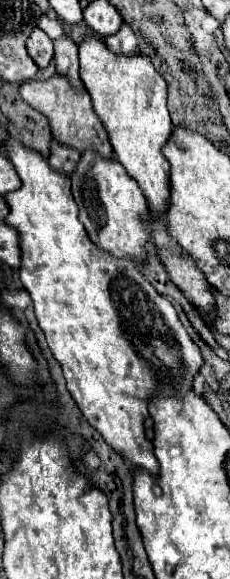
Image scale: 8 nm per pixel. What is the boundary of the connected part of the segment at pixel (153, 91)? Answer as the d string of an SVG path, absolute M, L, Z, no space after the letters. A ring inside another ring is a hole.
M83 36L83 42L79 44L79 62L81 62L81 80L91 94L95 114L101 118L101 122L107 128L109 142L113 146L113 152L117 160L125 166L125 170L139 182L145 198L149 200L151 210L163 212L167 206L167 192L169 192L169 162L161 154L161 146L171 136L173 124L167 110L167 84L161 78L161 74L155 70L153 62L145 54L115 54L113 50L107 50L107 44L97 36Z

